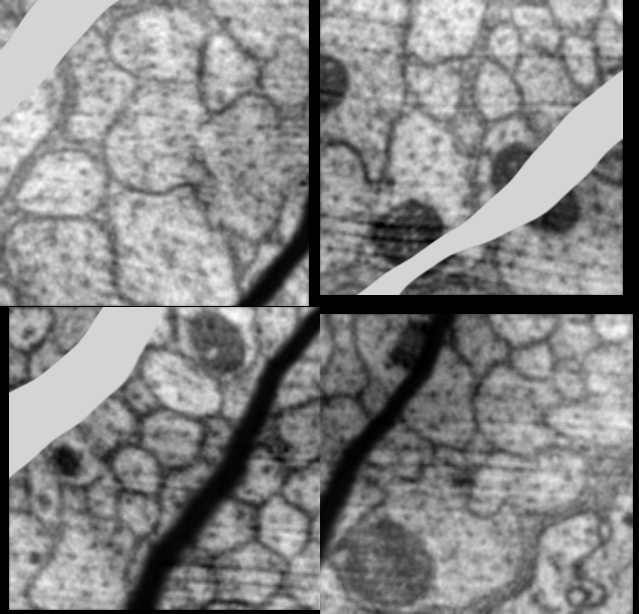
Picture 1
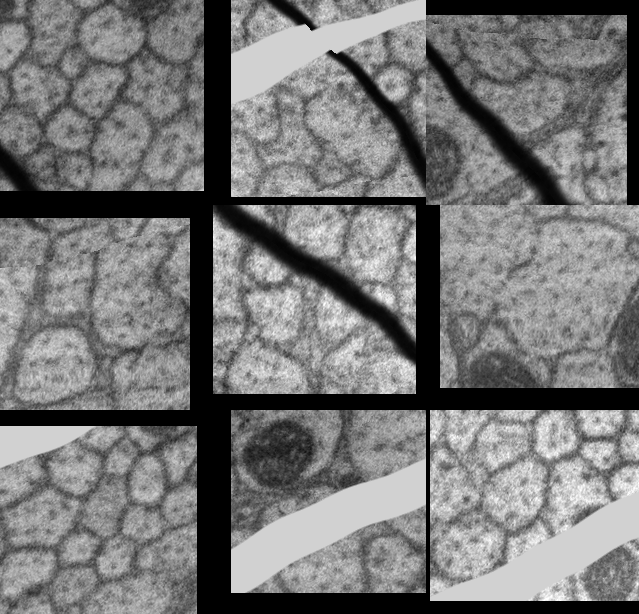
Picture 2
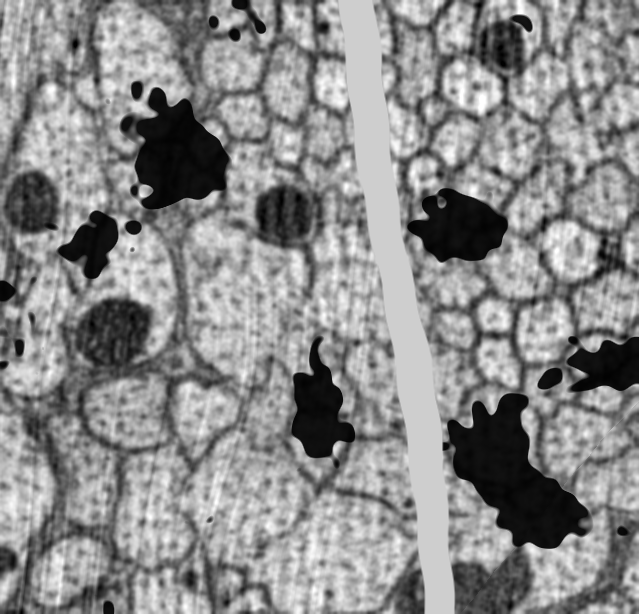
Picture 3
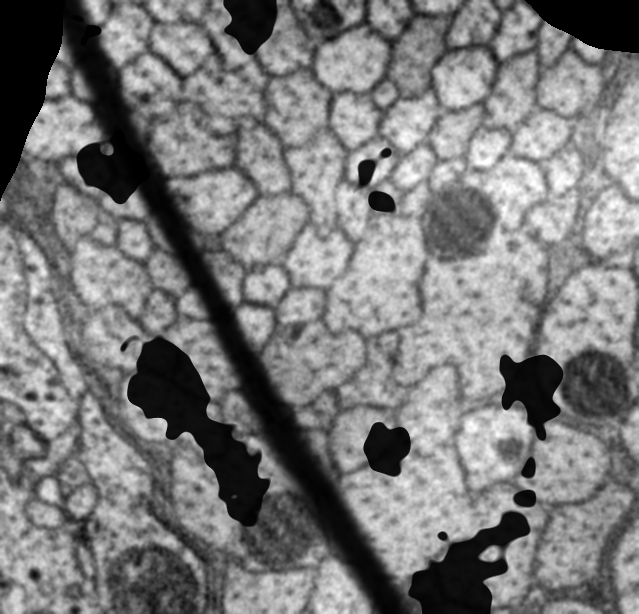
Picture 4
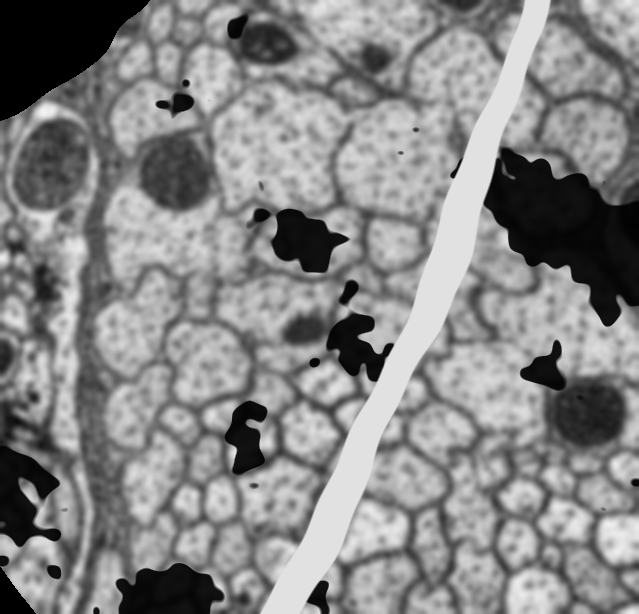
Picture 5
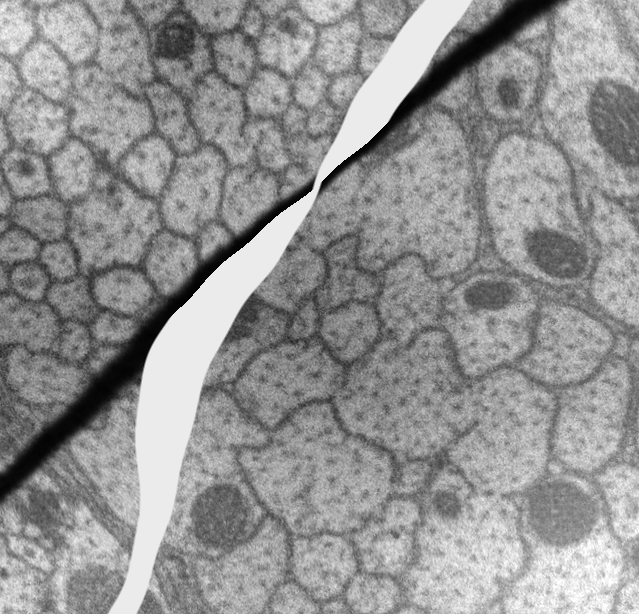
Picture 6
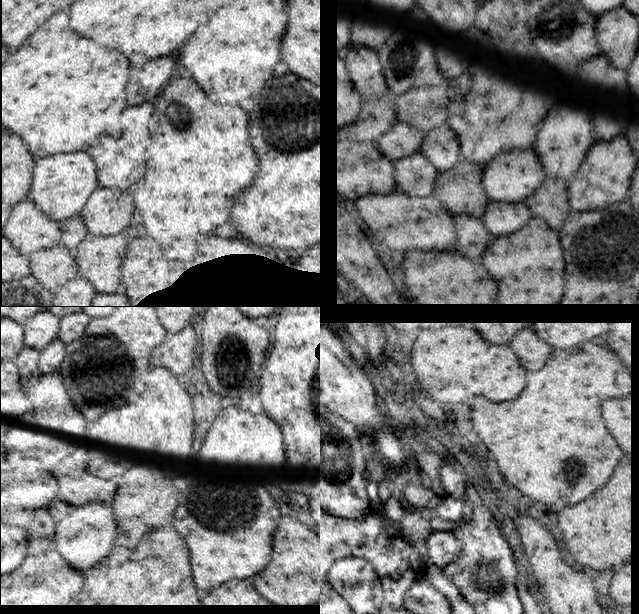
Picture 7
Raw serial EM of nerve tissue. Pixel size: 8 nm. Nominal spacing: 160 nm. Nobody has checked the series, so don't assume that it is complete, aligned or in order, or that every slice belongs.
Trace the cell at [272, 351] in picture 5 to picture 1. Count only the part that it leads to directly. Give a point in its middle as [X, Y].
[434, 390]

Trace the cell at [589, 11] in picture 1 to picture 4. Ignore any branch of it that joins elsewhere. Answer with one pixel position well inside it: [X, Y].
[510, 102]

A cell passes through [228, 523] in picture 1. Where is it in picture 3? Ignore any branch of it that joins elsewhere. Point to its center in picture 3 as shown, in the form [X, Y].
[575, 253]

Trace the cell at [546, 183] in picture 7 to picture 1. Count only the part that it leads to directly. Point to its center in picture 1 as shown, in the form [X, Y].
[474, 338]

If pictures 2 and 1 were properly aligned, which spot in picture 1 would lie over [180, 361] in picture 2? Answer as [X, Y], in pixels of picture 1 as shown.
[188, 219]

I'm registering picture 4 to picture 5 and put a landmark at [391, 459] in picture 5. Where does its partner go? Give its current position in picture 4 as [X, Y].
[274, 248]

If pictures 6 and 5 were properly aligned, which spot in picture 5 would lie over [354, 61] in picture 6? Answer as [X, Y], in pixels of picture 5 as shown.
[620, 477]

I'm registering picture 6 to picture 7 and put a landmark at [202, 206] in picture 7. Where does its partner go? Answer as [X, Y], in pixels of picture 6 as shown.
[478, 588]

